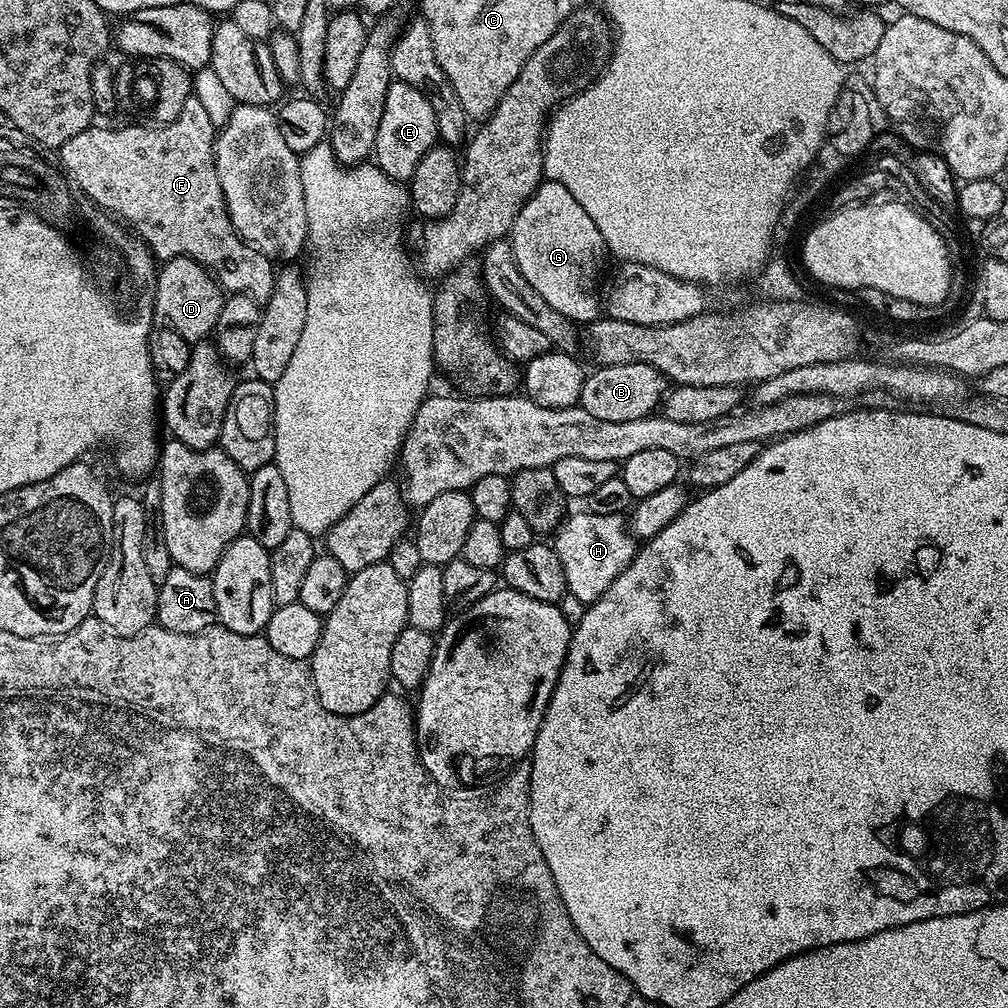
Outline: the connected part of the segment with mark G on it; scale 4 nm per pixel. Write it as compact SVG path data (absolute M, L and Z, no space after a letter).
M545 179L536 187L536 193L526 201L522 210L518 210L518 218L514 222L510 233L514 258L518 262L518 270L522 270L522 278L558 310L558 314L565 316L573 322L591 322L602 312L602 284L600 288L600 271L604 268L604 256L606 257L606 245L598 226L578 206L578 198L562 186L562 182Z

